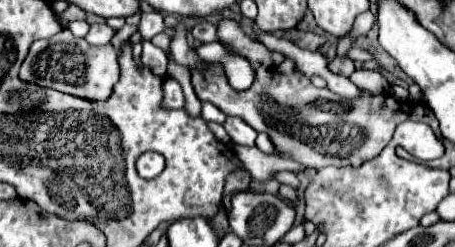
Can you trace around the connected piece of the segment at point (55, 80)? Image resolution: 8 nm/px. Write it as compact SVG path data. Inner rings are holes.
M63 29L51 39L39 39L31 45L29 55L21 65L19 77L23 81L49 87L61 93L69 93L81 99L107 101L113 93L115 83L121 79L121 67L111 45L93 47L85 39L77 39L69 29Z

